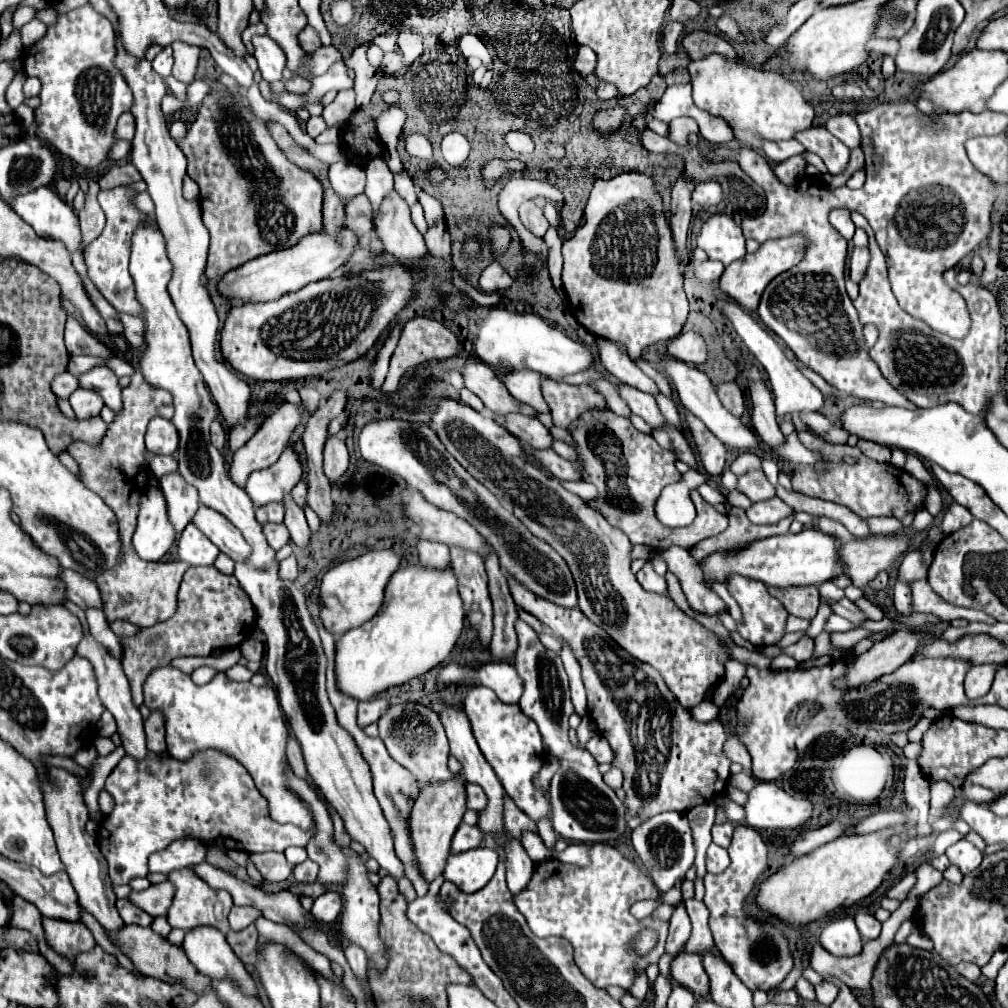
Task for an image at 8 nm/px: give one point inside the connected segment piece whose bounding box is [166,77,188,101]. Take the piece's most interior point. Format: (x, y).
(176, 87)

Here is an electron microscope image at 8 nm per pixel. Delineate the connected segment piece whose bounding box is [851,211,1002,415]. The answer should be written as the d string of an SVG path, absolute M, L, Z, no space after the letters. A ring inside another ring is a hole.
M851 212L851 219L856 227L862 227L870 237L870 253L872 261L868 267L866 279L860 283L860 295L854 301L854 307L858 309L860 323L862 325L874 325L878 329L878 341L870 349L870 357L878 363L882 375L896 387L910 403L916 407L934 407L938 403L956 401L966 411L974 415L982 415L984 407L992 395L992 391L998 389L1000 371L998 371L998 337L1002 327L1002 315L998 309L998 299L982 285L966 283L960 285L956 281L958 271L946 270L944 280L958 291L964 301L968 303L972 327L968 335L960 341L942 335L938 331L932 331L926 323L920 323L918 319L912 319L896 301L890 283L888 283L888 265L886 257L880 251L874 231L868 225L866 217L859 212ZM940 395L940 397L936 397Z

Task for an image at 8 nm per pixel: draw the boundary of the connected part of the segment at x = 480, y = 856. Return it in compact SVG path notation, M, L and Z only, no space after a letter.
M488 847L450 855L444 867L444 879L452 881L464 893L476 893L492 879L496 863L498 855Z

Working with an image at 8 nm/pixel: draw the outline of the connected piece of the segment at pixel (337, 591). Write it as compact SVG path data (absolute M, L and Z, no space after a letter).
M394 549L368 551L356 559L332 567L320 585L320 619L324 627L334 635L344 635L346 631L372 619L382 607L386 585L398 567L400 555Z

